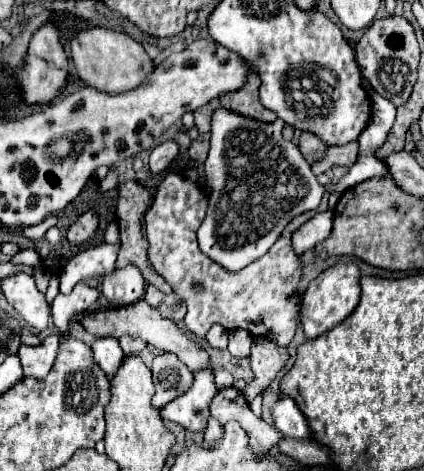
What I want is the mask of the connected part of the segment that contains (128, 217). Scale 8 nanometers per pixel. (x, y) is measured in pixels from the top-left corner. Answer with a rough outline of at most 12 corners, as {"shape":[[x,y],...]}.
{"shape":[[124,182],[116,208],[120,252],[116,268],[136,266],[146,284],[172,294],[148,262],[142,230],[152,190]]}

